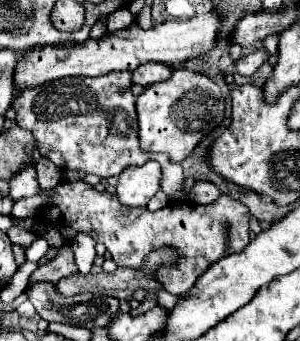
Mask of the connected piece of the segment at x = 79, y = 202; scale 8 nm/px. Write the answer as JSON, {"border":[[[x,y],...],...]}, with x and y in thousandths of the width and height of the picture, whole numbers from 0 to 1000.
{"border":[[[203,534],[163,569],[177,581],[150,604],[143,651],[190,651],[197,680],[217,698],[250,698],[257,680],[290,680],[323,710],[357,721],[390,780],[463,786],[497,739],[570,721],[610,751],[583,780],[543,780],[523,798],[523,821],[570,862],[617,862],[643,845],[650,821],[750,745],[750,657],[763,651],[763,727],[803,739],[830,716],[830,610],[763,569],[737,569],[717,592],[663,604],[643,592],[563,592],[550,610],[503,622],[490,610],[417,610],[390,575],[363,563],[323,563],[290,534]]]}

